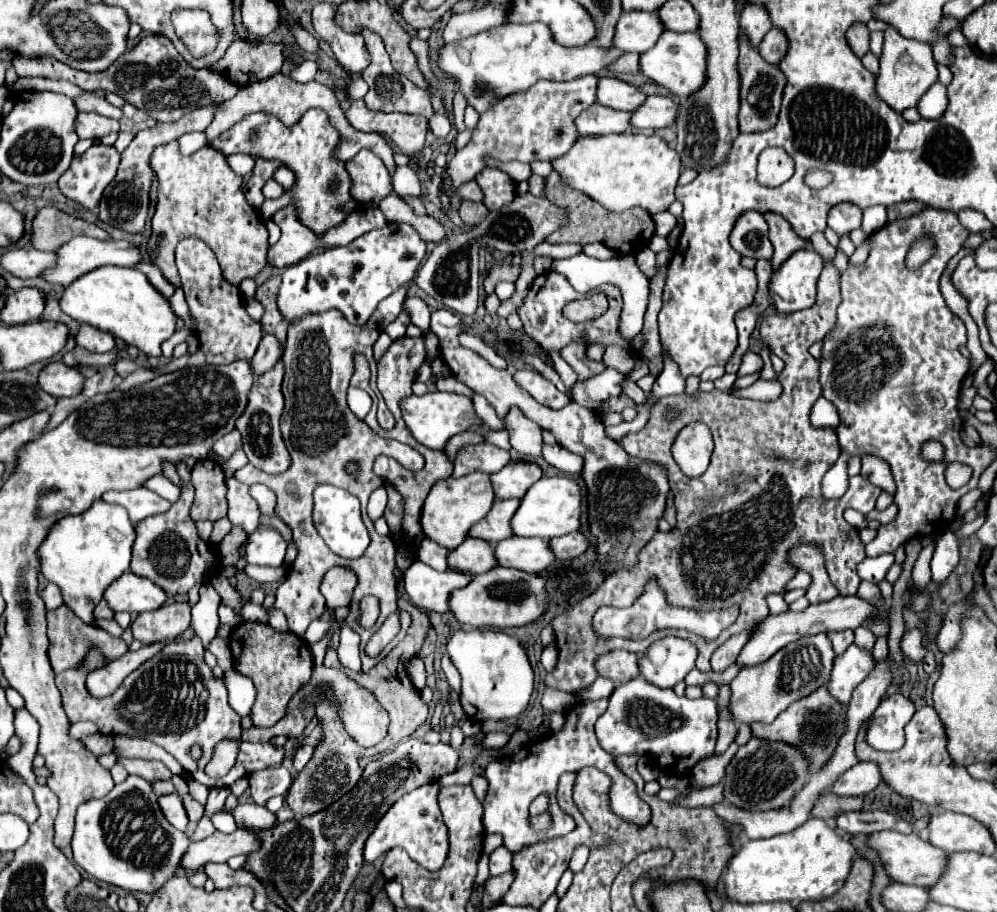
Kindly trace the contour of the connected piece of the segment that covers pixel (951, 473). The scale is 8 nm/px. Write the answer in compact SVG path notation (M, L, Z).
M957 462L948 464L945 471L946 482L952 489L958 489L966 485L971 476L972 469Z

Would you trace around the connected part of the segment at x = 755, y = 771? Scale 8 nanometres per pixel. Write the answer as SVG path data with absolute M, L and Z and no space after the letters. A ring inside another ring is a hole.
M750 738L746 746L740 746L736 756L732 758L726 770L724 782L724 798L736 808L748 810L776 810L786 806L794 798L798 790L802 790L808 778L806 758L802 758L800 750L786 746L782 742L766 742L758 738Z

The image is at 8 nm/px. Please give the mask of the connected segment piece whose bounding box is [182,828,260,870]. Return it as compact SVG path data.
M236 830L232 834L216 832L200 842L190 842L186 858L182 858L184 870L198 870L208 862L226 862L238 854L250 854L260 850L260 840L250 830Z

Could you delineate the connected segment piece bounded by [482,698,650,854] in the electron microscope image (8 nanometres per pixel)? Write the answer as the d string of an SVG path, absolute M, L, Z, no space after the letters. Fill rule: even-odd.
M608 698L592 700L592 702L576 702L576 706L566 712L566 726L560 732L552 732L538 742L526 744L520 752L512 754L508 760L507 757L504 757L488 764L486 778L490 782L490 788L488 788L488 794L484 800L484 820L482 822L484 822L486 832L498 832L504 836L504 846L512 854L518 854L536 842L546 842L546 840L560 838L560 836L566 836L568 832L572 832L574 818L568 816L566 812L562 812L562 808L558 806L556 788L558 788L558 780L564 772L578 772L584 766L596 766L598 770L606 772L612 778L610 804L612 804L612 810L620 818L634 822L634 824L650 822L650 808L646 802L642 802L638 798L634 782L630 782L630 778L626 778L618 770L614 756L608 754L606 750L602 750L602 746L598 746L598 738L594 734L594 724L596 724L598 716L606 710L606 702L608 702ZM542 792L550 794L548 810L554 818L554 826L550 830L546 830L546 834L538 834L538 832L530 830L530 824L528 824L528 806Z

